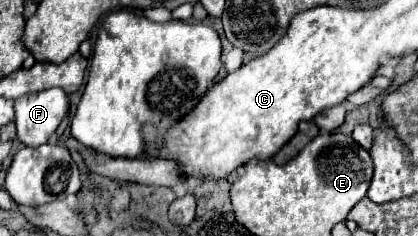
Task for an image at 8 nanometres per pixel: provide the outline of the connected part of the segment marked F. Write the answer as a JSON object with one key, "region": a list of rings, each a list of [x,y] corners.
{"region":[[[48,88],[36,94],[24,94],[16,100],[18,140],[26,146],[40,146],[56,132],[68,114],[68,94],[60,88]]]}

